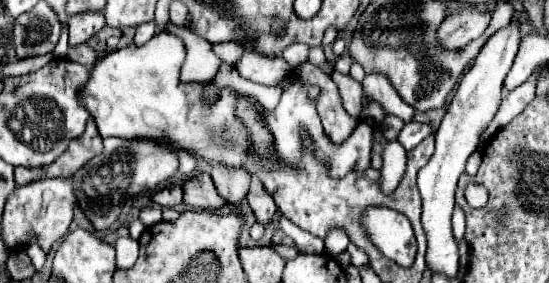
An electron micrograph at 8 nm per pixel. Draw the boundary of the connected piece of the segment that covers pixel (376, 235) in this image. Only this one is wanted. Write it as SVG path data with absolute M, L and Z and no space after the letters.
M368 208L364 228L386 258L400 266L412 266L416 236L404 214L390 208Z

